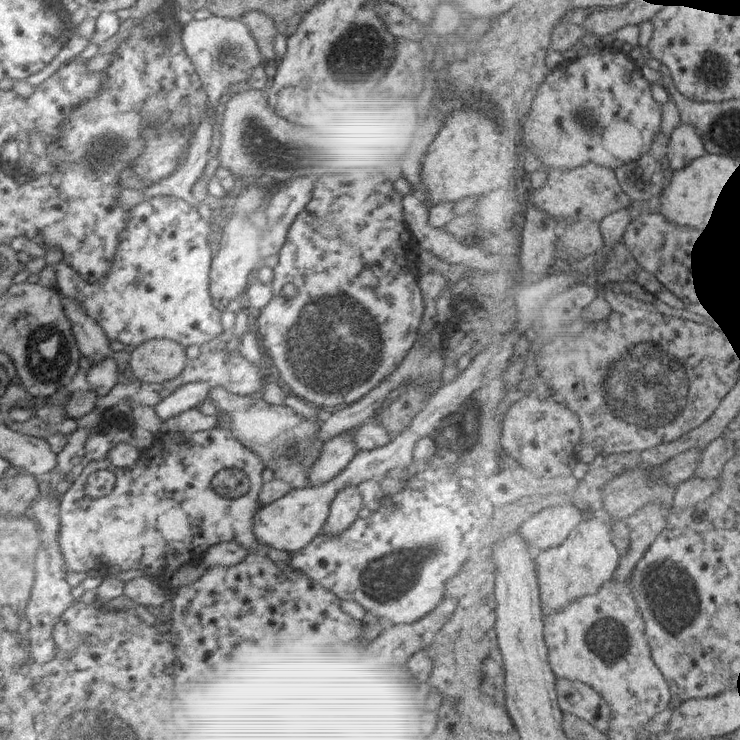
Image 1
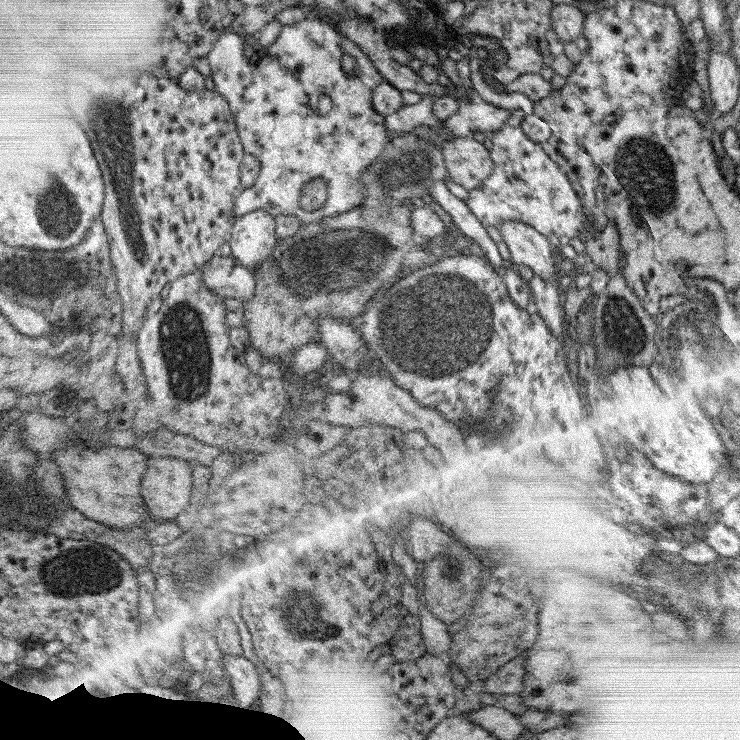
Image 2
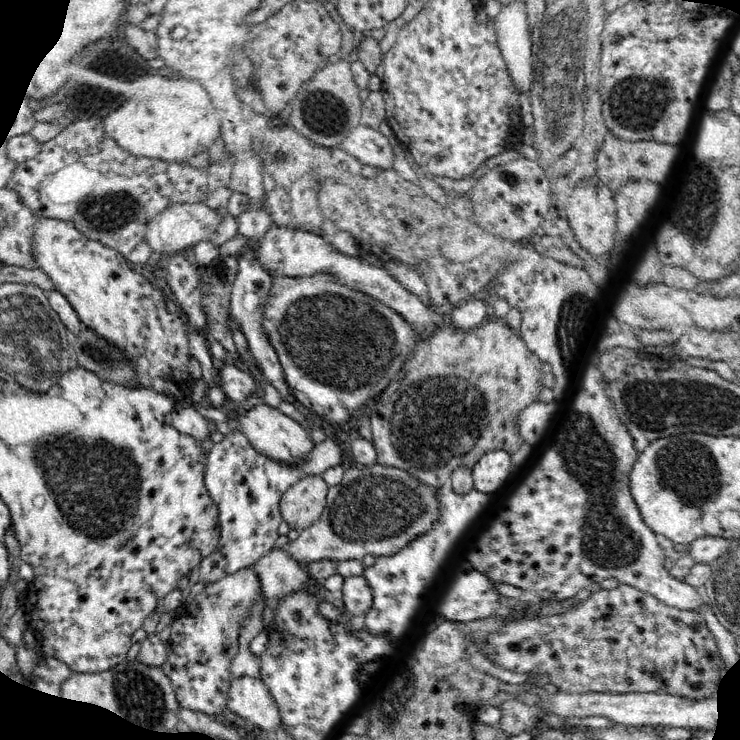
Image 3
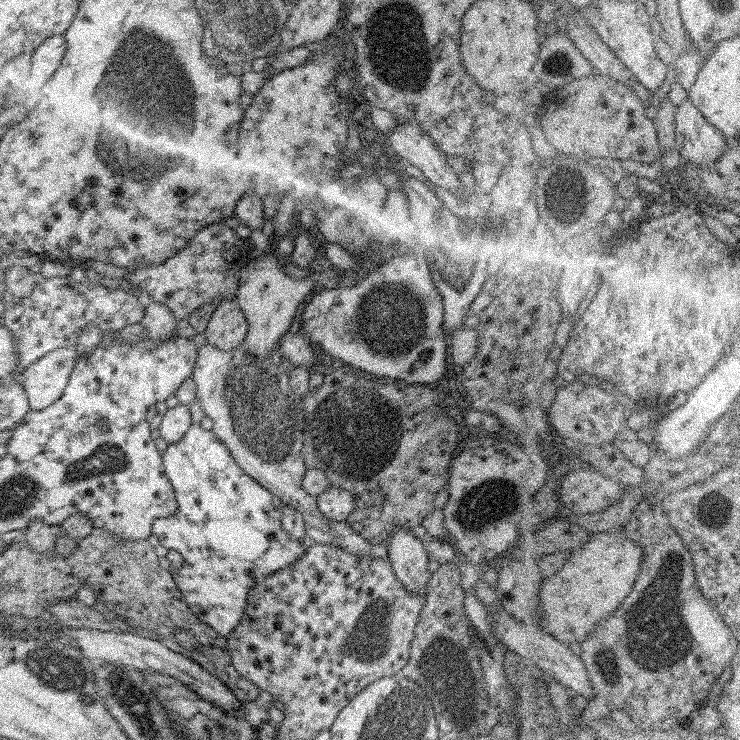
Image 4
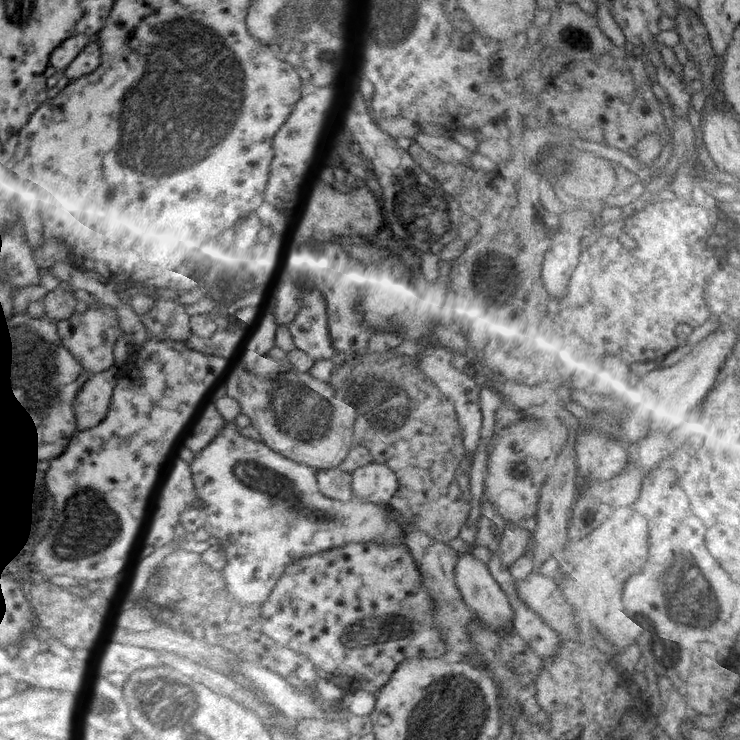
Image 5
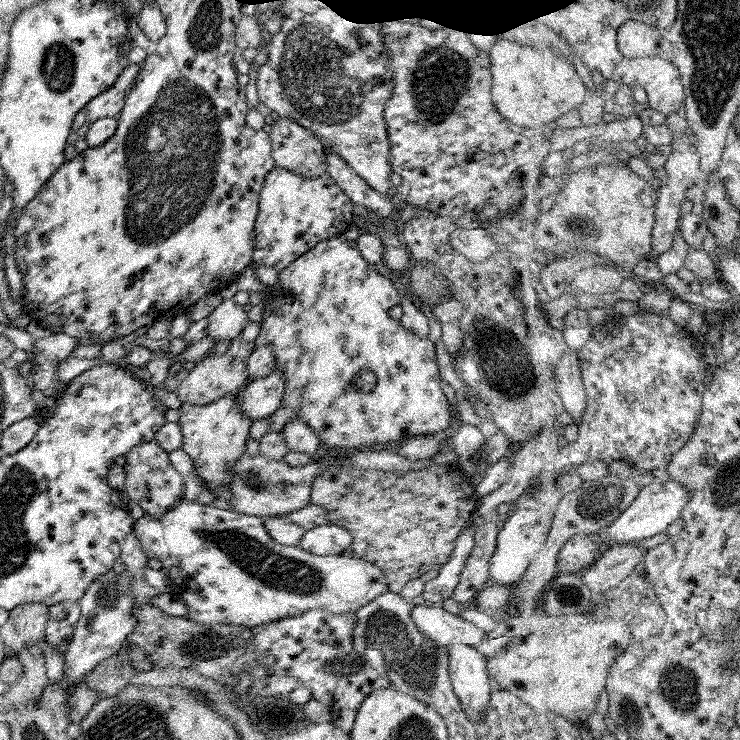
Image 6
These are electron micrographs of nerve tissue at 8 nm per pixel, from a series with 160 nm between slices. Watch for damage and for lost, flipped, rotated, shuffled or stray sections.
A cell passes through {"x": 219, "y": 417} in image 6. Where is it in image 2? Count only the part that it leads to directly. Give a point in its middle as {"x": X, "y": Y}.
{"x": 525, "y": 243}

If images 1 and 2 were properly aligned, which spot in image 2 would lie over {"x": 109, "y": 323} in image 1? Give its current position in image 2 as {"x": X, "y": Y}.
{"x": 515, "y": 133}

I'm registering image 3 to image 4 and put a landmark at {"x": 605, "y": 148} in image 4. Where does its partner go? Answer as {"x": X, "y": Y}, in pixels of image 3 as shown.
{"x": 314, "y": 57}

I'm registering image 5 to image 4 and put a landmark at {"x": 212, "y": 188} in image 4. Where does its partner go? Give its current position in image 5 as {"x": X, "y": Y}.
{"x": 223, "y": 191}

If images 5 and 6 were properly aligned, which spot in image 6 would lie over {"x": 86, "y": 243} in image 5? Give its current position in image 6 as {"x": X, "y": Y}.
{"x": 36, "y": 298}

